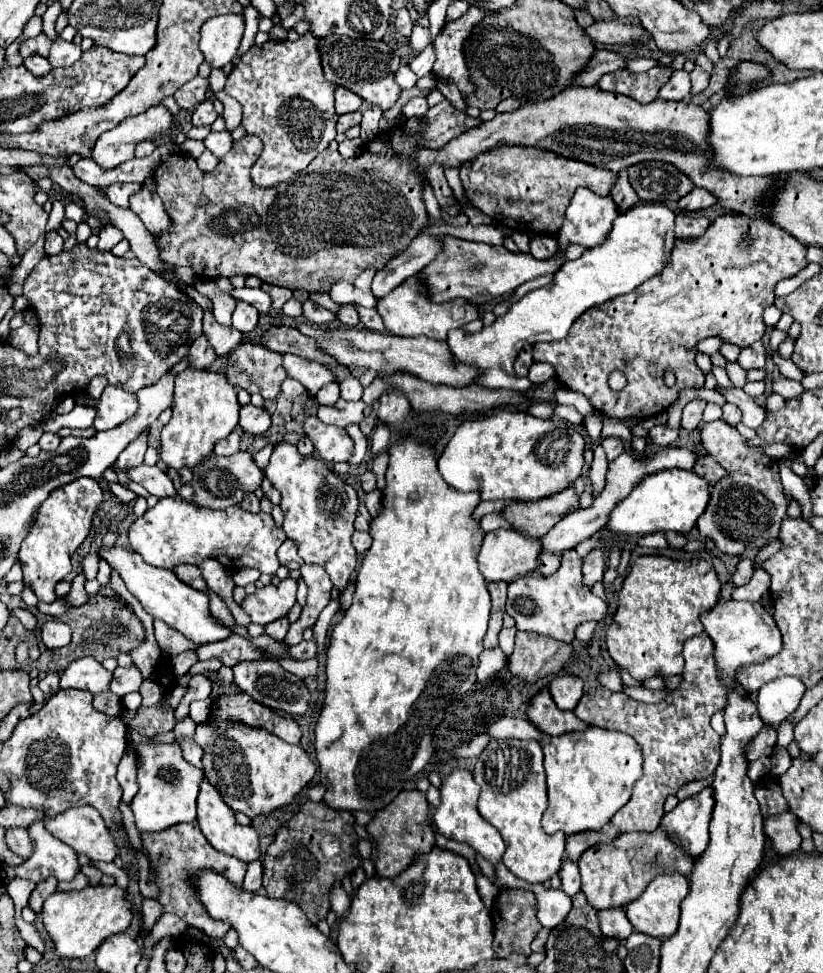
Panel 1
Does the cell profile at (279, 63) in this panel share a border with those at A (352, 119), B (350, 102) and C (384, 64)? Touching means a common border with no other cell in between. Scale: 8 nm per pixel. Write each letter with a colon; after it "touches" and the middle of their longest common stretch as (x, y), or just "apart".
A: touches (335, 125)
B: touches (334, 102)
C: touches (321, 64)

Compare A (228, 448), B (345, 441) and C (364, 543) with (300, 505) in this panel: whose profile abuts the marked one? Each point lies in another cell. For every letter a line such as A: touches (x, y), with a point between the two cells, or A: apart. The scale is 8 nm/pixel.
A: apart
B: touches (324, 460)
C: touches (353, 546)

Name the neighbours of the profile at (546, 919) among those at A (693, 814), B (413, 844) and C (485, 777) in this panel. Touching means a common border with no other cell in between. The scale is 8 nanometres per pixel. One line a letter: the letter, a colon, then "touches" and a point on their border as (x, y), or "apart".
A: apart
B: apart
C: touches (534, 883)

